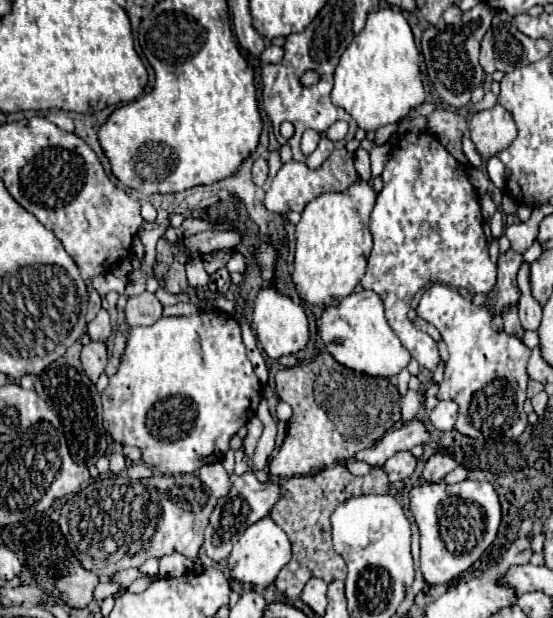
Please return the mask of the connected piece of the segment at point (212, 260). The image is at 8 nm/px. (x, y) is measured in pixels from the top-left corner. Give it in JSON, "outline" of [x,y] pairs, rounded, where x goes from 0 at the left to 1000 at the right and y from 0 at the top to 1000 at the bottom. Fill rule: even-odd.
{"outline":[[[389,405],[385,411],[374,411],[367,417],[367,427],[371,427],[371,437],[374,440],[389,440],[396,434],[403,434],[418,417],[418,405]]]}

